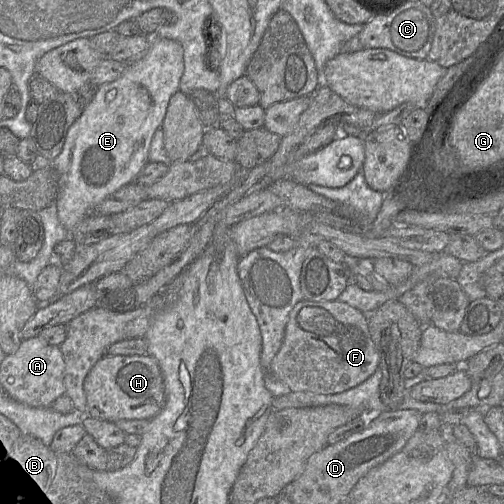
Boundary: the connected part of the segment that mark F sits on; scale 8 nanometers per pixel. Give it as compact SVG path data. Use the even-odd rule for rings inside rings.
M300 300L290 311L282 345L271 361L268 373L286 384L292 392L332 395L354 388L379 368L379 353L371 338L367 316L340 300Z

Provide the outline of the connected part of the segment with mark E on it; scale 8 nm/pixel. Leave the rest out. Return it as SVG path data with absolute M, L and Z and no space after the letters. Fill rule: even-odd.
M152 37L146 55L135 63L127 65L115 81L95 88L95 96L83 108L81 116L69 128L61 153L52 161L58 173L58 194L55 201L60 223L69 232L92 213L104 199L130 184L149 163L149 150L153 136L161 128L169 100L179 90L184 72L182 45L171 39Z

